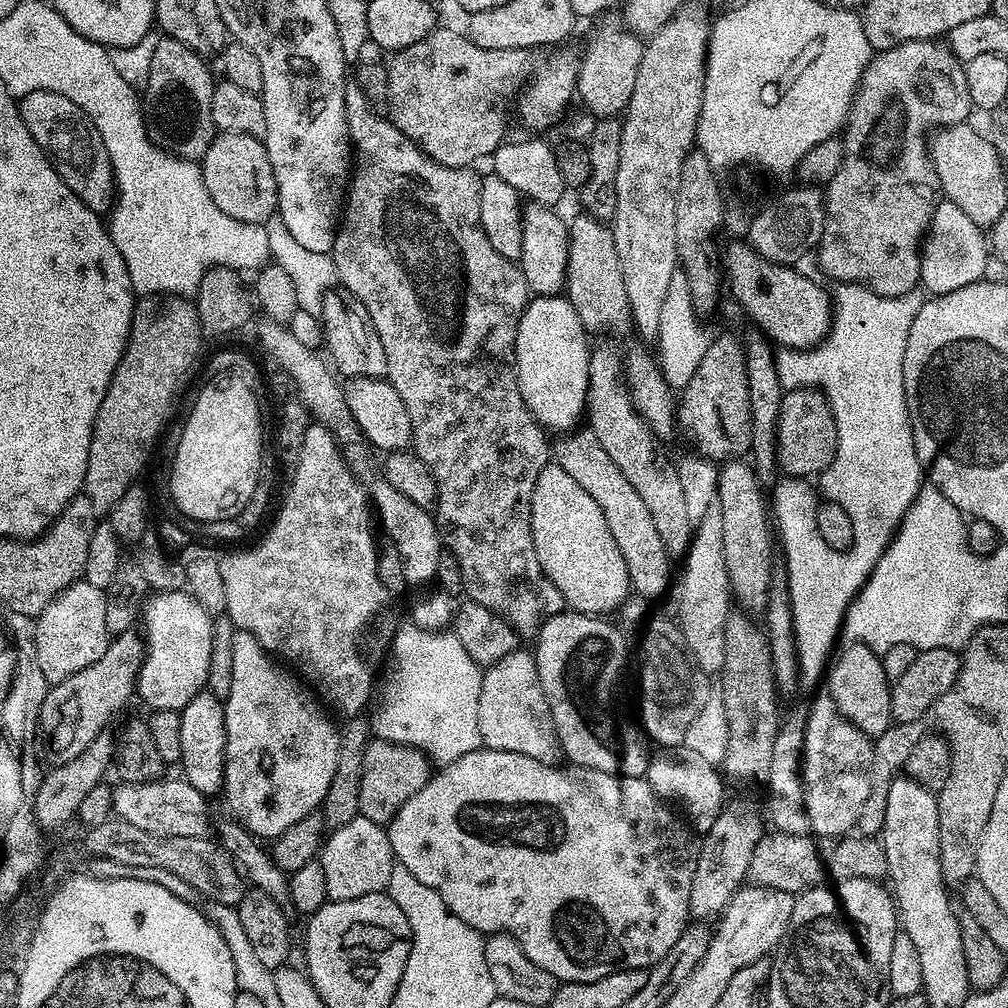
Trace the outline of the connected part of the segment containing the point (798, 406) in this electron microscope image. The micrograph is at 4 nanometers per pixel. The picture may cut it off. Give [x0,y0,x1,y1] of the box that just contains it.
[777,388,836,478]

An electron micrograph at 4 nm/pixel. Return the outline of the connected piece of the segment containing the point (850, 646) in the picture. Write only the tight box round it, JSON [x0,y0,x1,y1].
[826,642,894,730]

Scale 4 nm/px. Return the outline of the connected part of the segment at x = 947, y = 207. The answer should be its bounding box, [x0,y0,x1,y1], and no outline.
[920,199,990,296]

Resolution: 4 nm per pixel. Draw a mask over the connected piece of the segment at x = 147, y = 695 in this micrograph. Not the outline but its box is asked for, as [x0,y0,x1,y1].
[136,591,213,712]

